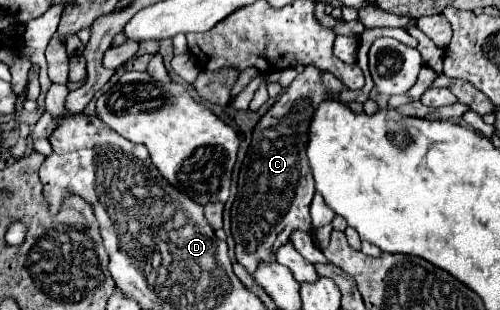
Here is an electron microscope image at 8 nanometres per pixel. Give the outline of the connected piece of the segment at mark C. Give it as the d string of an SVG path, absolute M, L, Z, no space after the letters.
M364 29L358 37L358 61L364 75L366 85L358 91L346 89L340 81L336 81L330 73L320 73L314 65L306 65L302 73L290 83L290 87L276 99L276 103L268 109L268 113L256 123L252 131L252 141L246 153L246 159L240 169L238 177L238 195L232 203L230 217L232 217L232 237L236 243L236 259L246 267L248 273L254 273L258 261L274 261L274 251L284 245L292 233L292 229L310 231L310 201L314 197L314 179L310 167L306 163L306 141L308 141L308 121L324 99L338 99L348 103L352 99L364 103L372 89L372 77L368 73L366 53L376 37L394 37L408 47L416 47L418 41L404 29Z

